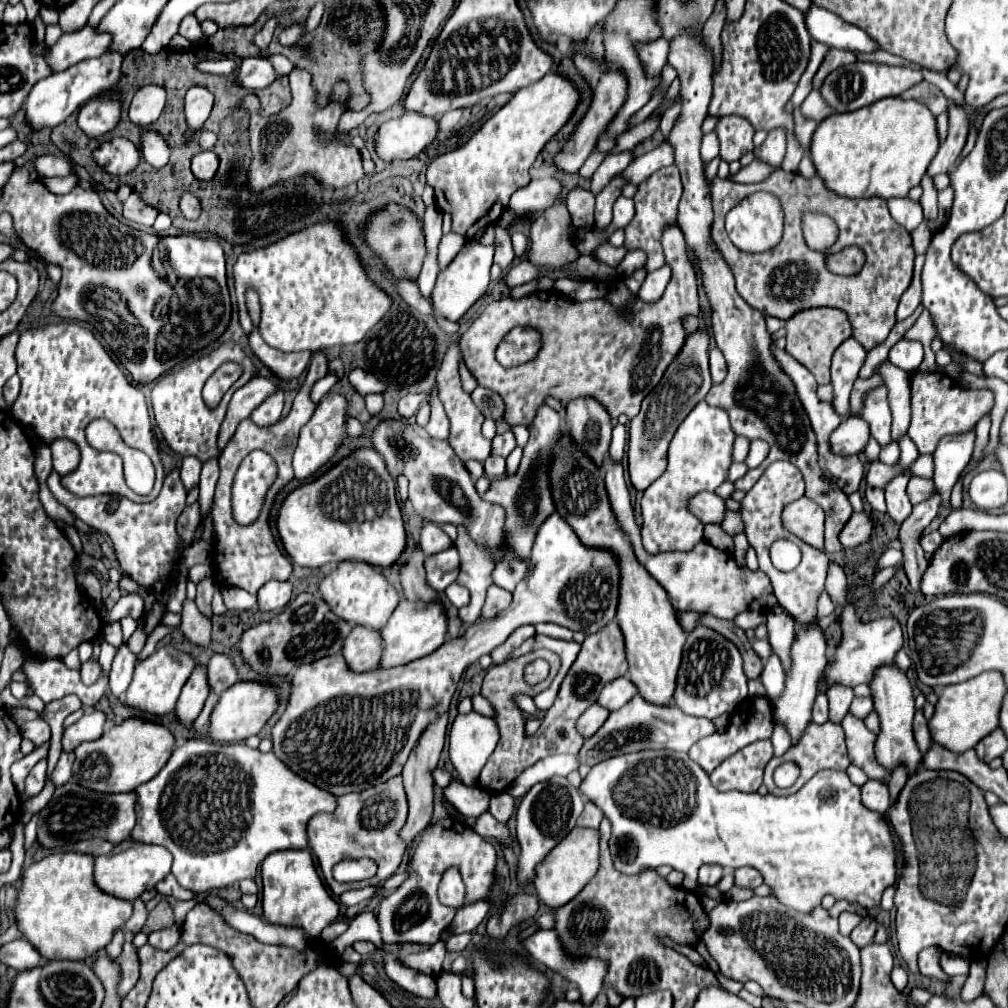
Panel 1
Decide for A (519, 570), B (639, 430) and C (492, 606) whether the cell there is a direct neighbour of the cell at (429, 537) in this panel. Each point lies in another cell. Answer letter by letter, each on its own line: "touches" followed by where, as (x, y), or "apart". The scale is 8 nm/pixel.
A: touches (433, 522)
B: apart
C: apart

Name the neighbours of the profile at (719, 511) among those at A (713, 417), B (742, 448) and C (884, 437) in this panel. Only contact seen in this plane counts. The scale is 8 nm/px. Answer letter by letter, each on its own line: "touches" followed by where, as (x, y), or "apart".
A: touches (692, 511)
B: apart
C: apart

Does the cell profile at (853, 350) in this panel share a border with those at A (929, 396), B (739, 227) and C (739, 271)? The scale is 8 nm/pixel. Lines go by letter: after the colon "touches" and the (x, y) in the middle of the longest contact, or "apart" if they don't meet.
A: apart
B: apart
C: touches (859, 343)

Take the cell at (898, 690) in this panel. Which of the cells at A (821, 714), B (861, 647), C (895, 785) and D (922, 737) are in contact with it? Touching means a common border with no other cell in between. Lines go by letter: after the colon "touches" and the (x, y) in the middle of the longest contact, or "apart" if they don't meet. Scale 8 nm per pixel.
A: apart
B: touches (876, 669)
C: touches (904, 770)
D: touches (913, 734)

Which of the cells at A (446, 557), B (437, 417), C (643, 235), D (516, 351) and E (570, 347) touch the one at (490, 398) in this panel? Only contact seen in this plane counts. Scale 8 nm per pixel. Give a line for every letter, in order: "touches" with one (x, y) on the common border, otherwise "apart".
A: apart
B: apart
C: apart
D: apart
E: touches (498, 394)

